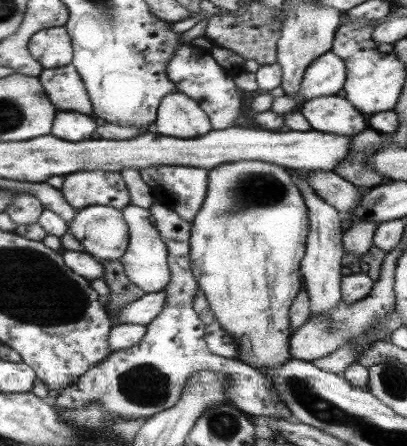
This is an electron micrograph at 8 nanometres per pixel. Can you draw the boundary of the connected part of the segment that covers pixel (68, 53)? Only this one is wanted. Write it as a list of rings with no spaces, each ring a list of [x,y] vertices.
[[[65,26],[36,32],[30,37],[27,50],[43,69],[58,68],[70,64],[73,59],[73,46]]]

